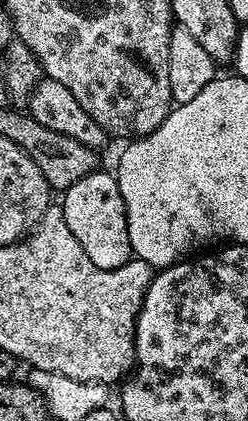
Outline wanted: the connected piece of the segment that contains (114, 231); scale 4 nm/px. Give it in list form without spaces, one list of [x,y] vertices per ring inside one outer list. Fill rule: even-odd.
[[[97,170],[86,174],[86,178],[78,178],[74,186],[63,189],[62,196],[66,226],[70,226],[70,234],[78,238],[78,246],[86,250],[86,258],[90,258],[94,266],[114,270],[133,259],[126,202],[122,202],[122,190],[118,190],[118,182],[111,171]]]

